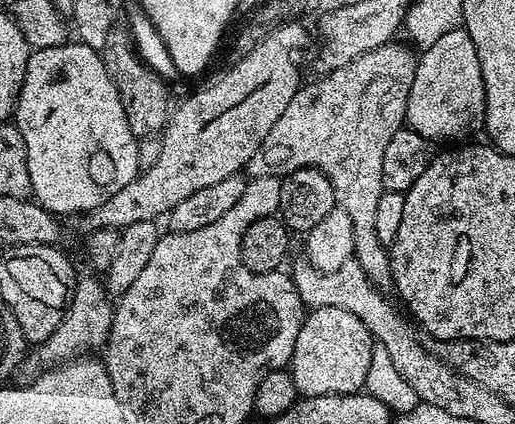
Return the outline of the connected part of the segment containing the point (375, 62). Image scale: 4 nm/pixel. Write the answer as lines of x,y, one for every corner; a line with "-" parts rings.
388,43
377,47
373,51
363,53
357,59
345,63
340,69
332,73
322,74
312,85
304,84
289,99
289,107
281,114
281,119
273,123
273,131
265,135
261,147
249,159
245,173
252,177
287,177
298,169
316,169
333,183
333,195
338,209
349,214
353,219
353,247
354,260
369,275
372,285
384,291
392,288
391,258
388,246
377,239
377,231
373,231
373,223
377,212
377,199
385,192
381,183
381,158
385,155
385,147
389,139
397,135
399,129
404,128
406,122
406,101
413,86
416,67
416,54
406,44
395,45

